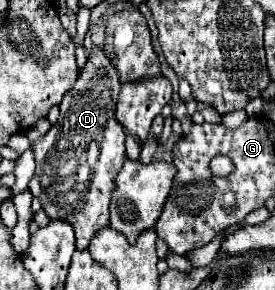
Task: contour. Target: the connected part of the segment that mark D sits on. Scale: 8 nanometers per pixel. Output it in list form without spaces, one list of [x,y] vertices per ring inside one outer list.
[[[91,46],[87,64],[79,72],[79,78],[75,80],[73,88],[61,100],[61,114],[57,124],[39,142],[33,144],[37,168],[29,182],[29,190],[33,192],[33,196],[37,196],[43,202],[43,210],[51,220],[59,218],[73,224],[77,248],[87,248],[95,232],[109,224],[109,194],[113,188],[113,178],[117,176],[125,160],[125,132],[123,126],[115,120],[115,104],[119,88],[121,88],[119,74],[115,72],[111,60],[107,60],[107,54],[103,54],[103,46]]]

